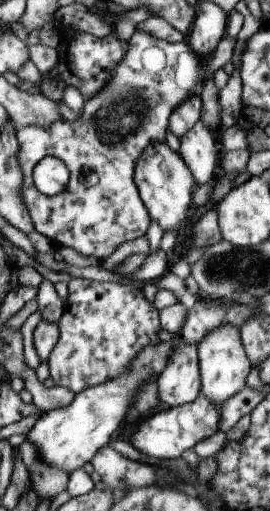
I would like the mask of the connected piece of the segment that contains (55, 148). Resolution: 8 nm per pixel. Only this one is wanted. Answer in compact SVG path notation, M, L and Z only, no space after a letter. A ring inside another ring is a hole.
M135 29L111 79L102 90L85 100L74 122L60 120L47 127L28 125L17 129L17 159L23 180L20 192L34 231L46 236L59 248L69 246L82 256L91 256L96 263L108 258L122 242L144 236L150 218L133 181L135 160L146 146L164 143L172 110L189 96L198 94L201 82L230 61L234 42L235 38L224 35L213 53L202 59L186 40L169 43ZM150 46L160 48L166 56L164 68L154 76L146 74L140 66L140 54ZM46 155L59 158L69 170L65 190L53 197L36 192L31 179L34 165ZM92 172L98 181L89 188L82 178Z

